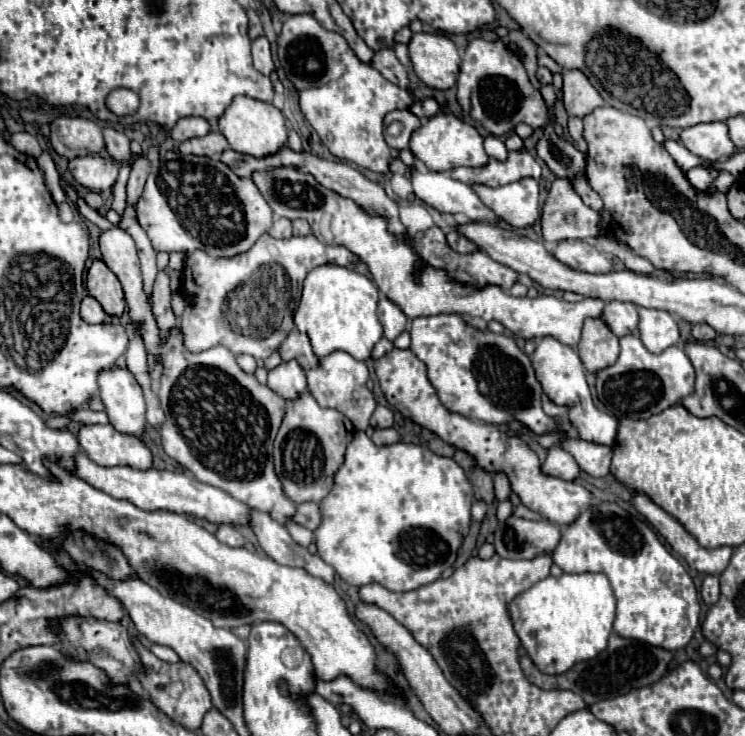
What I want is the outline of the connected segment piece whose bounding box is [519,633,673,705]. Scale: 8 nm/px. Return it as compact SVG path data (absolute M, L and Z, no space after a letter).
M617 633L611 635L609 647L603 653L599 653L591 661L577 663L573 669L569 669L563 675L545 675L539 669L535 669L533 661L525 653L521 653L521 657L519 657L521 669L531 683L535 683L541 689L553 689L555 687L555 689L575 691L577 695L581 695L585 699L587 705L593 705L601 699L611 699L611 697L629 693L631 689L655 685L663 675L667 675L671 661L673 661L671 651L661 649L661 647L653 647L653 645L647 645L647 643L641 643L641 641L635 641L635 639L625 639L625 637L619 637Z

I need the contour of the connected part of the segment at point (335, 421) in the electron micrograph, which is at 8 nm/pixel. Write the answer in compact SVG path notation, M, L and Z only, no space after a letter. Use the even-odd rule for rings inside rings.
M309 391L285 401L285 417L273 445L275 475L283 485L283 493L297 505L305 501L319 503L331 491L333 477L345 463L345 449L351 439L351 421L339 411L319 407Z

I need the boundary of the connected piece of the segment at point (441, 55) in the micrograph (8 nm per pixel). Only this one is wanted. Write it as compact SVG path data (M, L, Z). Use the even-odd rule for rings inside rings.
M415 33L409 43L409 59L421 83L433 89L449 89L459 75L459 53L443 33Z

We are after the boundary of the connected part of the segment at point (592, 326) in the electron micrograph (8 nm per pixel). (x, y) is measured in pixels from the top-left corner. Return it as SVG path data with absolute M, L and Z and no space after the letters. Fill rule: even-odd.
M603 317L585 319L577 353L585 369L591 373L615 363L619 357L619 339L613 335Z

